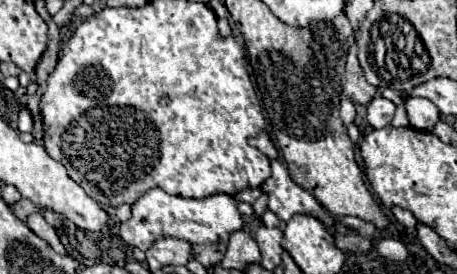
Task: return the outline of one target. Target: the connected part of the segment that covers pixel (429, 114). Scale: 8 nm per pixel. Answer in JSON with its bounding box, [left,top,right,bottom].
[405,96,441,132]

